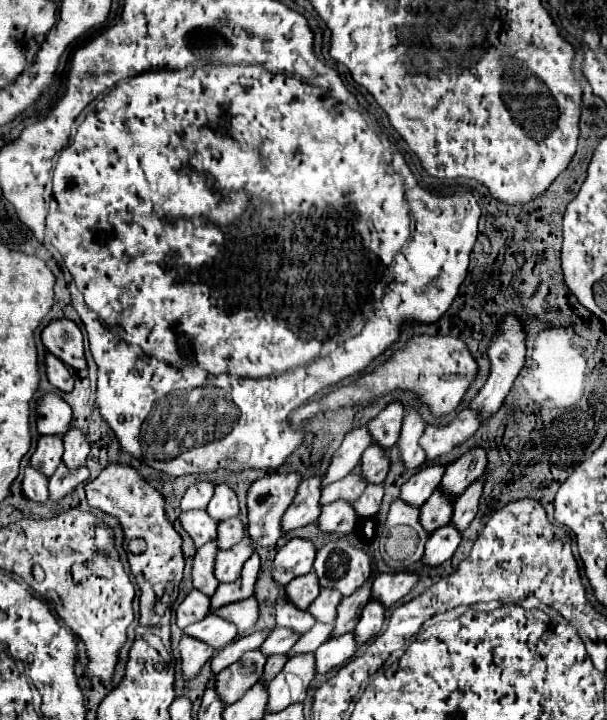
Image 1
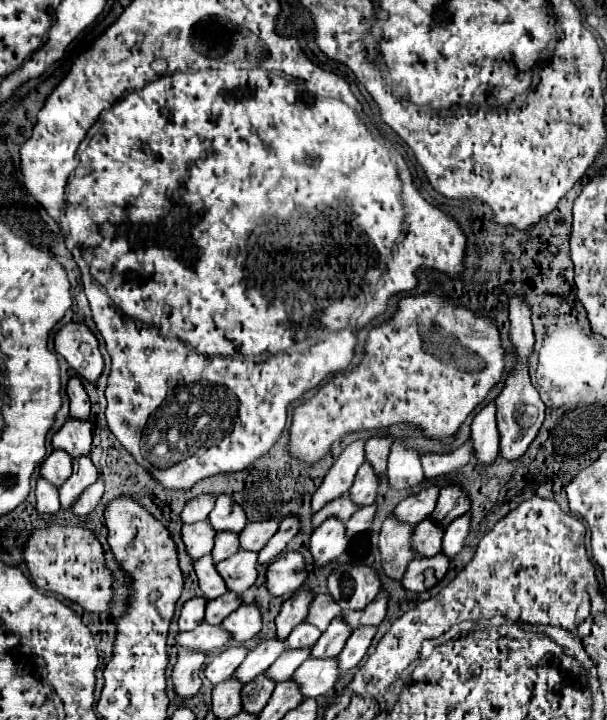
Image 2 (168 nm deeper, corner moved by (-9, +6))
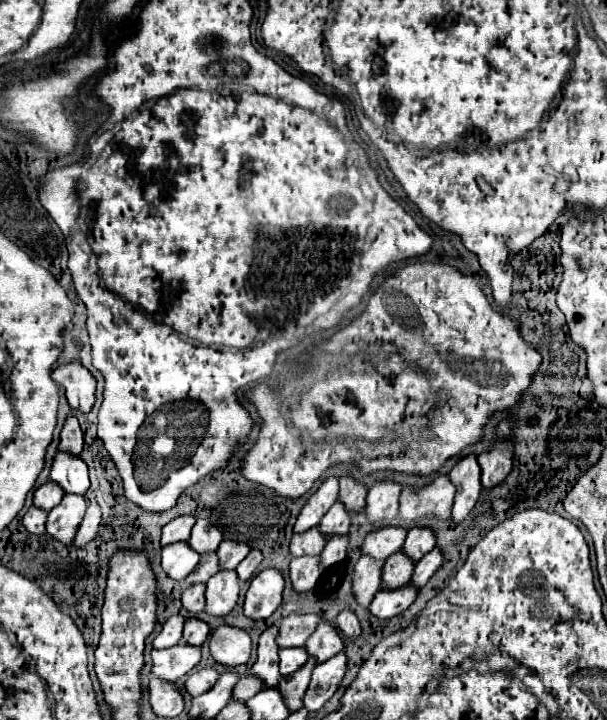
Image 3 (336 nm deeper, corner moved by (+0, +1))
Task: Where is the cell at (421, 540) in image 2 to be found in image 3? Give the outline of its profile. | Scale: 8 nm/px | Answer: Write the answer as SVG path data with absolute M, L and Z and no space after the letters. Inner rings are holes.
M399 552L387 558L387 562L383 564L383 572L381 572L381 590L397 590L409 584L413 566L415 562L411 562L409 558L403 558L403 554Z

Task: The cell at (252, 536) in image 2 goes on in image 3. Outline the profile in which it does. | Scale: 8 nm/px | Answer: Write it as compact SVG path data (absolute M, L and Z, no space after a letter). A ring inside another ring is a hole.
M223 540L217 548L219 556L219 568L221 570L235 570L237 564L249 554L249 548L245 544L233 542L233 540Z

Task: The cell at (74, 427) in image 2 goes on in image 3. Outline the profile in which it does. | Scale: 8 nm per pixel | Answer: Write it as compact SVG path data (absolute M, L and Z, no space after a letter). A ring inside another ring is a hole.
M59 454L53 460L51 480L63 488L65 494L83 496L89 490L87 464L81 458L67 458L67 454Z

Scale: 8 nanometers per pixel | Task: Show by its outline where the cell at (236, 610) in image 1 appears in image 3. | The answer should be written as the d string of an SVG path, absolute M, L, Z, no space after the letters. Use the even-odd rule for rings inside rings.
M219 626L209 640L211 656L225 668L237 668L251 656L251 638L245 630L233 626Z

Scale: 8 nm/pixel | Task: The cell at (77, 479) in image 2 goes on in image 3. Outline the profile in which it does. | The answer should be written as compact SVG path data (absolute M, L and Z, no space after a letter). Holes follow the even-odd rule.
M63 496L63 502L47 516L47 534L63 544L73 544L77 528L85 514L85 500L75 496Z

